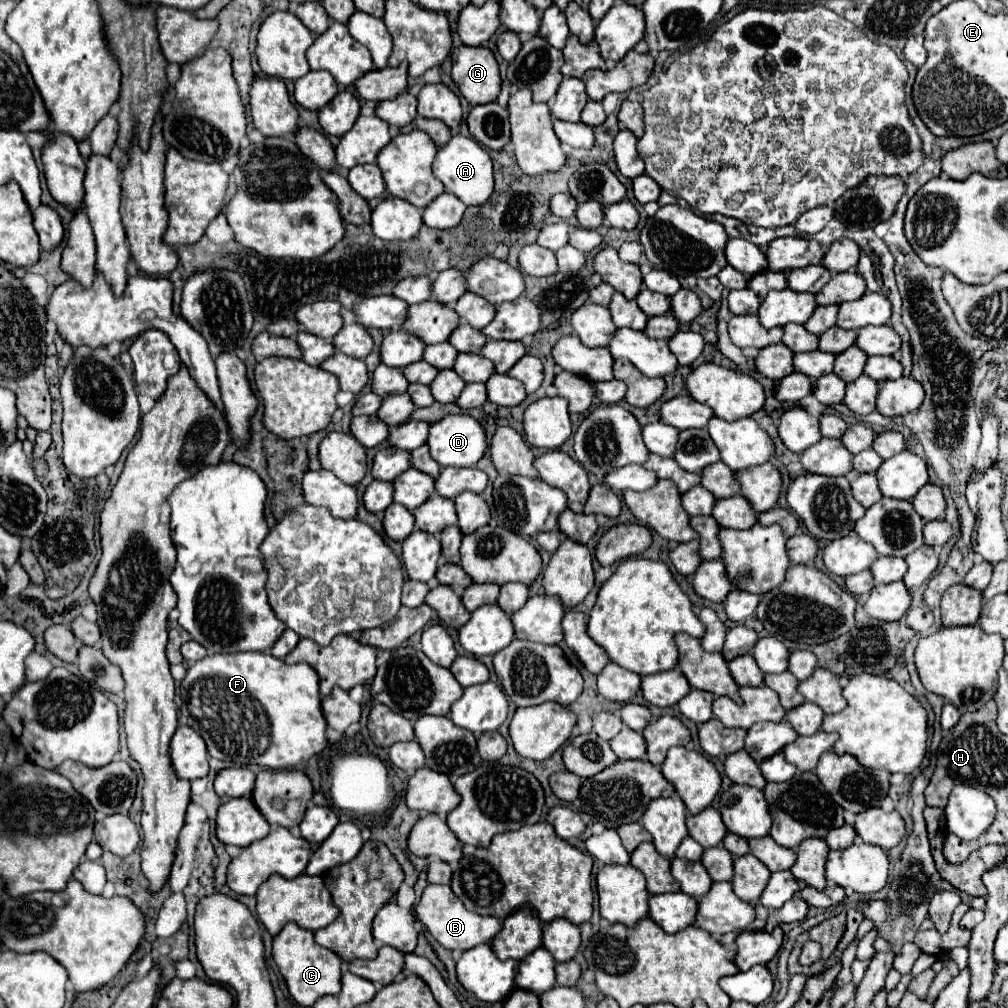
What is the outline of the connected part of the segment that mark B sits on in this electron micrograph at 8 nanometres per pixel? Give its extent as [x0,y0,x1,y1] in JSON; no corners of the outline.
[416,884,502,950]

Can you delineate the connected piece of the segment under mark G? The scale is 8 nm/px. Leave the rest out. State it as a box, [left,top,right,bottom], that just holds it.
[452,46,500,104]

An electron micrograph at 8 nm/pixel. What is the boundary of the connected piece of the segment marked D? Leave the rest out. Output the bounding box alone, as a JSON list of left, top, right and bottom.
[426,414,488,468]

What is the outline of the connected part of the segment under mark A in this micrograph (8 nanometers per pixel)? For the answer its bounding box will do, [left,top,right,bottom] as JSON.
[432,134,494,206]

